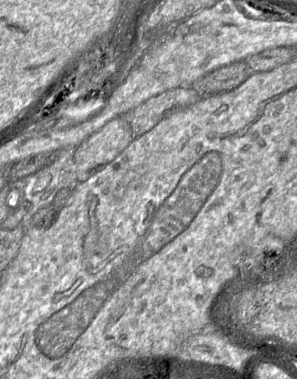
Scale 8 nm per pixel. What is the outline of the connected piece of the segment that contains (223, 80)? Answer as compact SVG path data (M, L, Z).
M244 61L223 66L195 81L191 88L200 95L212 95L231 91L242 84L254 72Z

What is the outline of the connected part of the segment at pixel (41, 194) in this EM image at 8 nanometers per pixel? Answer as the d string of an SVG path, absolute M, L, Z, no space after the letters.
M75 148L58 151L57 159L36 173L20 179L24 184L24 201L29 203L29 211L19 225L28 228L32 217L41 208L51 206L61 189L74 189L79 183L74 163Z

